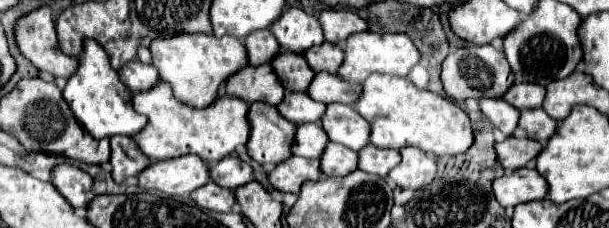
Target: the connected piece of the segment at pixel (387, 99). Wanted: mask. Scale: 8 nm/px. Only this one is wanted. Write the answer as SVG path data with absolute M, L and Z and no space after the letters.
M375 74L363 82L363 96L357 104L359 114L371 122L371 144L377 148L401 150L405 146L417 146L433 156L463 154L473 144L473 130L469 116L453 102L415 88L407 78Z

